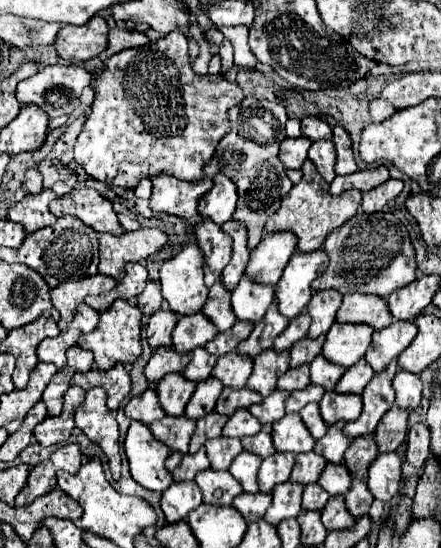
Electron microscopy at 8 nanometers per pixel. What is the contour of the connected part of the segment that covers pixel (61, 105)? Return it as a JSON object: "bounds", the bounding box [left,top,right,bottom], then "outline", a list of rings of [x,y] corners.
{"bounds":[17,66,91,118],"outline":[[[45,66],[35,76],[25,78],[17,84],[17,100],[21,104],[37,104],[41,106],[49,118],[57,118],[61,114],[71,114],[79,108],[81,92],[91,84],[91,72],[83,66]]]}

